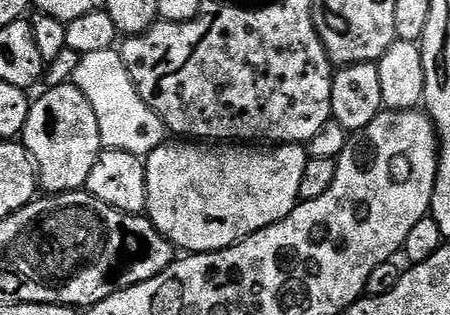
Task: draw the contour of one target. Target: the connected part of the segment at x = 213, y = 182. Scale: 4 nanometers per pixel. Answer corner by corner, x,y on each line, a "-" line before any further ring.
167,140
161,146
156,147
151,154
145,155
144,158
146,163
146,187
148,188
145,213
148,215
151,224
179,251
191,254
210,254
214,250
227,250
229,246
234,246
248,236
284,220
284,216
288,216
294,211
294,207
300,201
300,180
304,176
304,164
308,157
308,151
306,150
305,145
275,145
273,148
255,148
250,144
195,144
190,140

